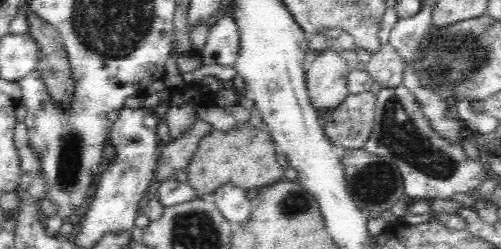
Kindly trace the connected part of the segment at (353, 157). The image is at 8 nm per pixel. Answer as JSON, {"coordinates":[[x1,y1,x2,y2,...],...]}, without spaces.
{"coordinates":[[348,150,341,152,341,165,349,196,356,207,369,219,381,218,382,213,391,210,399,200,406,198,403,182,396,165,386,158,368,154,366,150]]}

